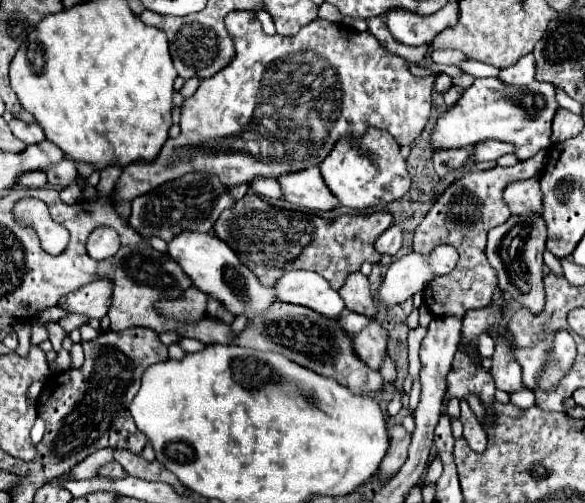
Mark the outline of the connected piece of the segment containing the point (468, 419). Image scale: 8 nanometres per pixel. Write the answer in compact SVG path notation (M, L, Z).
M461 400L461 422L463 422L463 438L475 452L483 452L487 448L487 434L477 422L475 414L469 410L467 400Z

